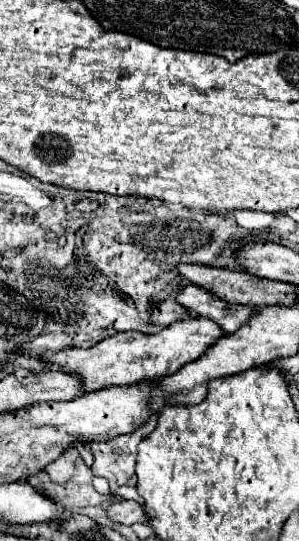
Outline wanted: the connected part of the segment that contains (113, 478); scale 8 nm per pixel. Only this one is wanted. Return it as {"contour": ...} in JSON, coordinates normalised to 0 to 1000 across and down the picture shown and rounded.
{"contour":[[[502,763],[502,771],[455,789],[428,804],[401,804],[388,811],[355,811],[355,815],[321,815],[301,819],[301,830],[314,837],[314,860],[308,874],[328,882],[361,885],[368,908],[388,908],[408,896],[441,896],[455,900],[455,823],[515,797],[525,786],[522,763]]]}

